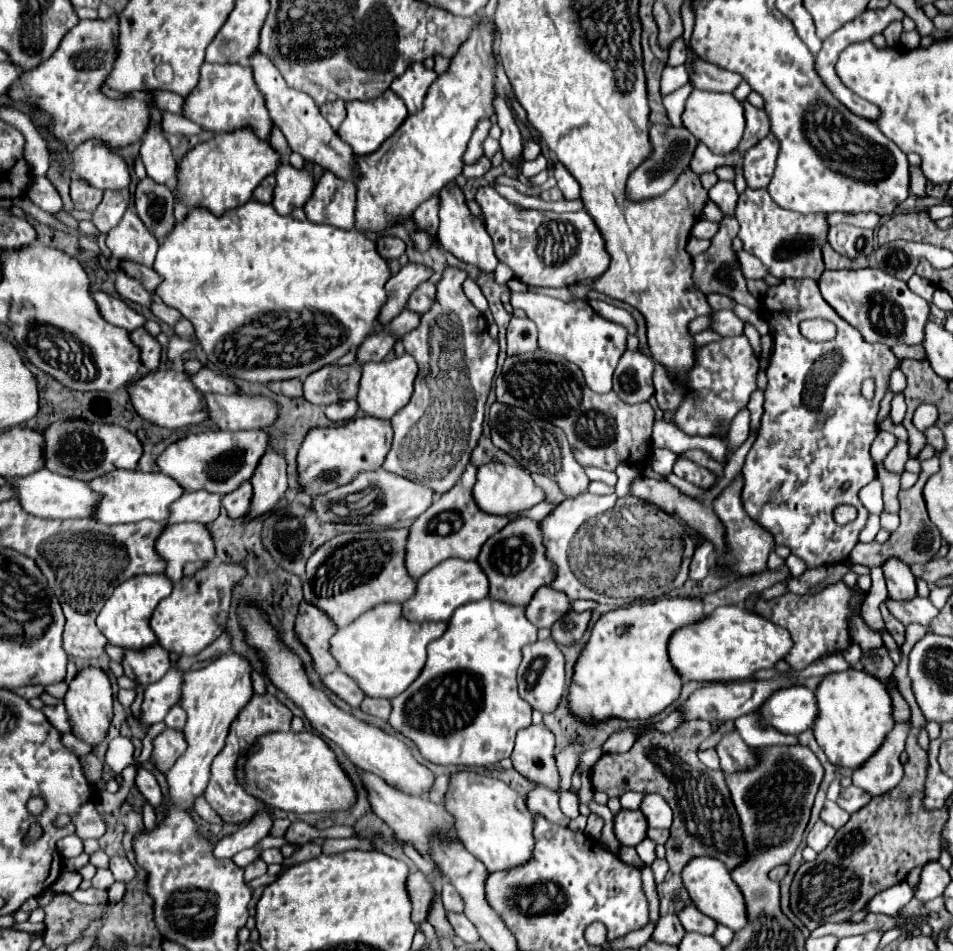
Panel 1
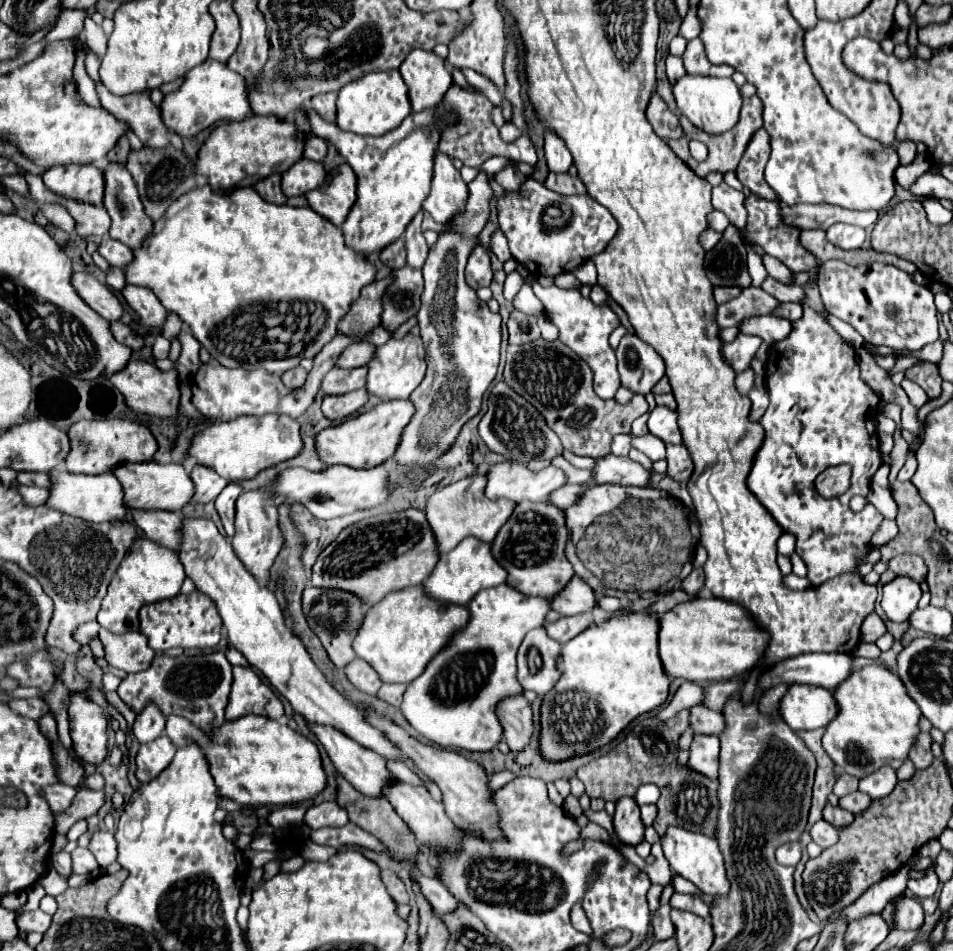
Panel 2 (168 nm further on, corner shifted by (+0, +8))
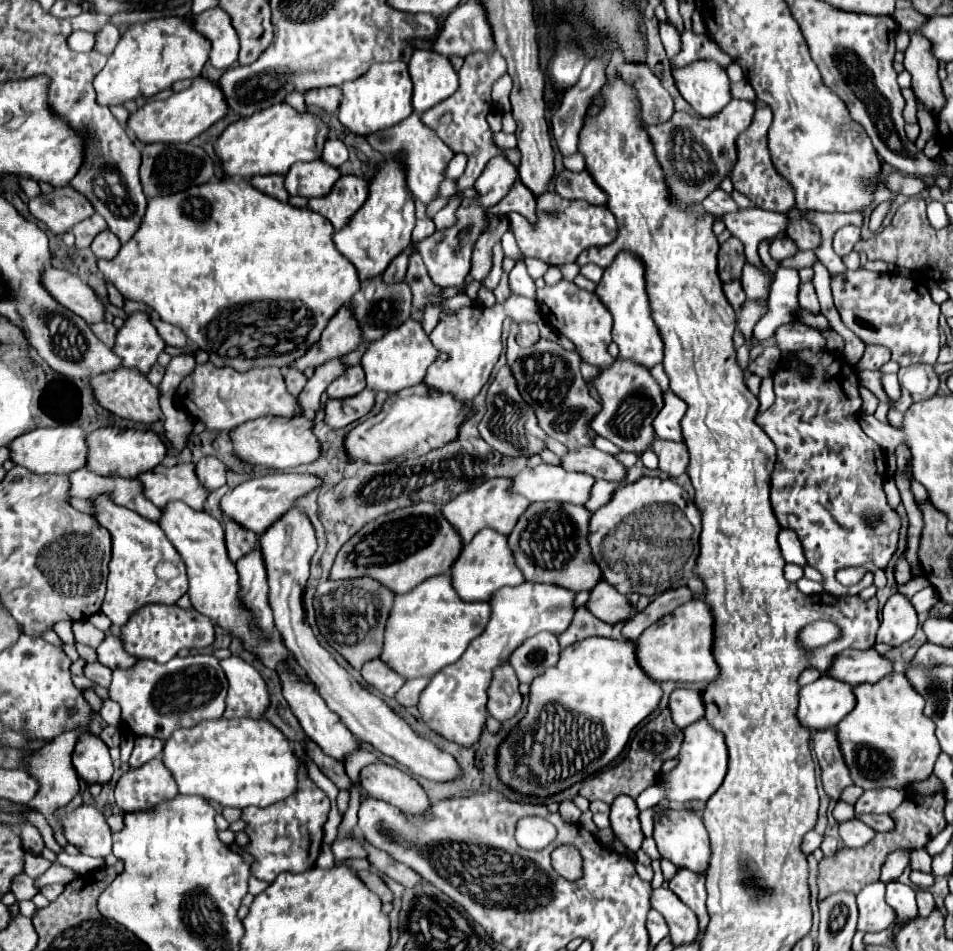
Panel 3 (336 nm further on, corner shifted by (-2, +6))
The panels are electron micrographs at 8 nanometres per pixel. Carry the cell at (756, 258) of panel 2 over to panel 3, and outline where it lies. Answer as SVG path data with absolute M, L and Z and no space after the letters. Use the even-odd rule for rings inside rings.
M722 188L714 190L714 194L708 194L708 196L702 200L702 206L704 206L710 214L714 214L714 216L718 216L718 218L722 218L722 216L726 216L726 214L730 214L730 212L738 212L738 210L740 210L738 204L734 202L734 198L732 198L730 194L726 194Z

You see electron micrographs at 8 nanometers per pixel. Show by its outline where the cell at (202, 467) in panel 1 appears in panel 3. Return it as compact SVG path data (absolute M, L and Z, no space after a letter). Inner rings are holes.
M264 416L236 426L230 432L230 440L234 444L232 454L250 464L250 466L266 466L274 470L290 470L300 464L308 464L320 454L318 440L312 434L312 420L306 416L280 418L280 416Z

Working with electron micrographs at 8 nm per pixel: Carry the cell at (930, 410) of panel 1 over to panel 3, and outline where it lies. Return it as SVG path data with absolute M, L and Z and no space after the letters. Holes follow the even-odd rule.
M884 374L882 384L884 384L886 394L888 394L892 400L900 400L902 390L900 390L900 382L898 382L898 376L896 376L896 374Z

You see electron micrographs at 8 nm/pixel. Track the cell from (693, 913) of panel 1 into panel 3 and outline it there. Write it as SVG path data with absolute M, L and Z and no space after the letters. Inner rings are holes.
M678 870L678 874L670 880L670 890L696 912L700 920L700 932L708 924L706 912L706 888L704 888L704 874L694 874L690 870Z

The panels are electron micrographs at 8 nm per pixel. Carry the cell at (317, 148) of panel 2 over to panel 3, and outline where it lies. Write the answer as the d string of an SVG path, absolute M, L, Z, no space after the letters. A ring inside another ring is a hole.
M328 138L324 144L324 152L322 152L322 160L334 168L338 168L340 164L344 164L348 160L348 148L344 146L342 140L338 138Z

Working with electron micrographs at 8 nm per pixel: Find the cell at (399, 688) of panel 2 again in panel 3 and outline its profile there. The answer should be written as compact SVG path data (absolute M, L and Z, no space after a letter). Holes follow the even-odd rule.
M418 678L418 680L406 680L406 686L402 686L398 692L396 692L396 700L398 704L402 706L416 706L418 702L418 696L420 696L420 690L426 688L430 680L428 678Z

